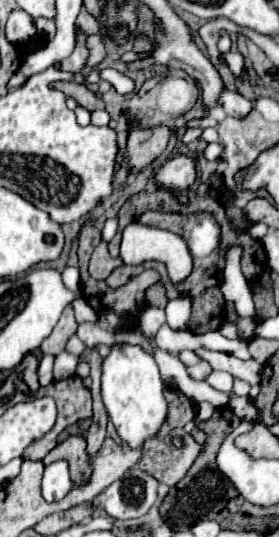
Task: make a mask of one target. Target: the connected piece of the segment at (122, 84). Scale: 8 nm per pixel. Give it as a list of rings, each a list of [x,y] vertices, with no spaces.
[[[112,68],[103,69],[103,80],[109,82],[121,95],[131,93],[135,89],[132,79]]]

